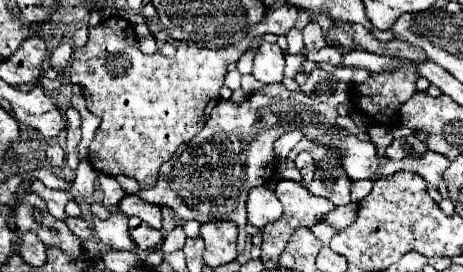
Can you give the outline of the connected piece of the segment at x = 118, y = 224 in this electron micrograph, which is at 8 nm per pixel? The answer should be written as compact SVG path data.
M115 212L107 222L93 218L95 238L99 238L99 242L111 246L113 250L127 250L127 252L139 254L141 248L135 246L135 242L131 240L127 222L129 222L129 218L125 214L119 214L119 212Z

